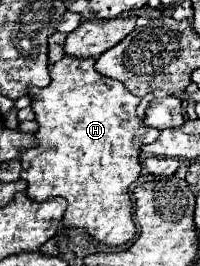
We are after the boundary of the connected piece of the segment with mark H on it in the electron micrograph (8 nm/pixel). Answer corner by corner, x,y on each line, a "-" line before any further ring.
64,55
58,63
52,65
52,81
48,87
44,89
36,89
36,87
28,87
28,97
32,99
30,107
34,109
34,115
36,115
36,121
38,121
38,131
34,133
38,145
36,147
30,147
30,149
24,149
20,151
20,163
22,163
22,179
28,181
28,197
34,199
34,201
46,201
50,197
64,197
68,201
68,209
66,209
66,225
68,227
84,227
96,241
104,243
104,245
112,245
112,247
120,247
128,241
134,239
134,233
136,233
136,227
134,227
134,221
132,221
132,205
130,205
130,195
128,195
128,187
130,183
134,183
138,177
140,177
140,171
142,171
142,165
140,165
140,149
142,145
146,143
154,143
160,135
158,129
152,129
148,125
144,125
144,121
138,117
136,109
138,109
138,103
140,99
134,97
120,81
114,81
114,79
108,79
104,75
100,75
96,71
96,61
94,59
84,59
84,57
70,57
70,55

